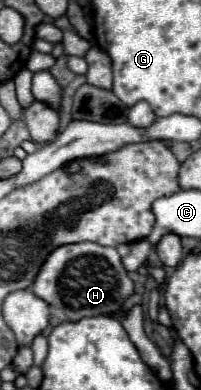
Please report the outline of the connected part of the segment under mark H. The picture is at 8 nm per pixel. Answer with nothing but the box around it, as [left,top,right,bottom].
[31,242,135,322]

